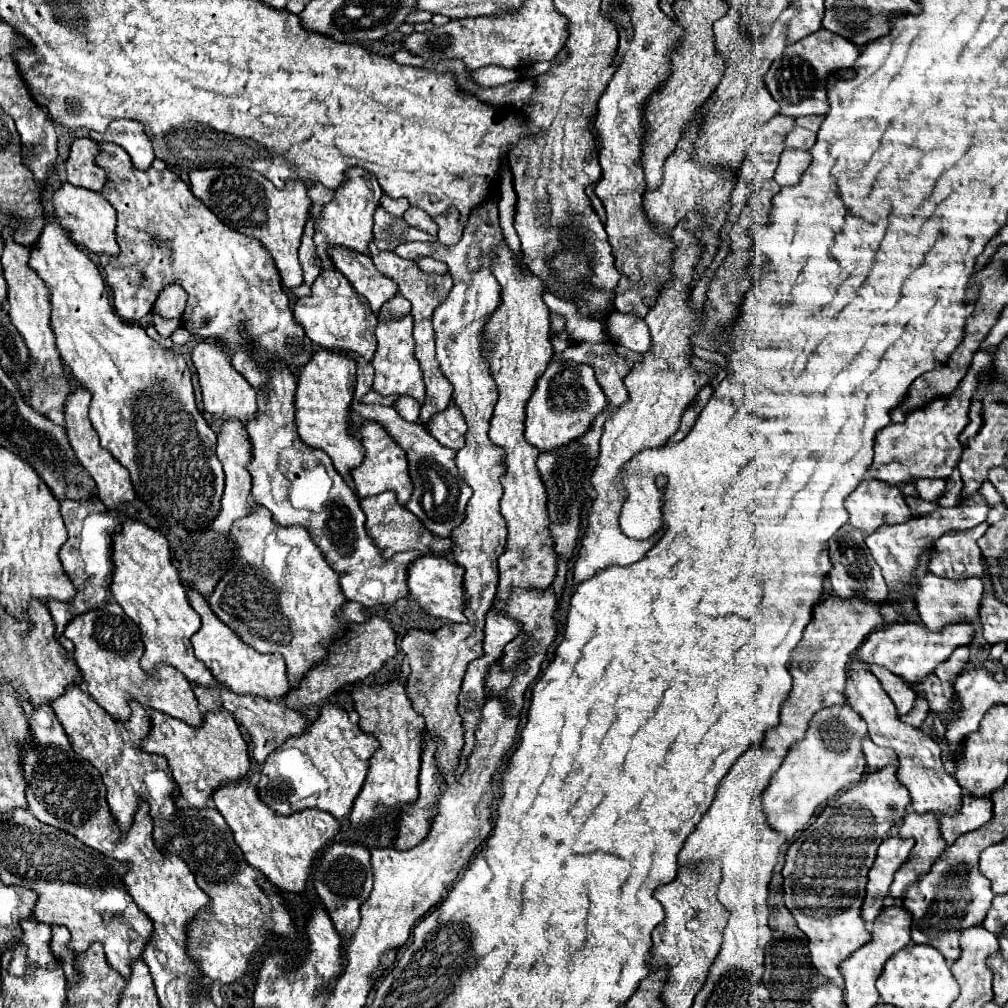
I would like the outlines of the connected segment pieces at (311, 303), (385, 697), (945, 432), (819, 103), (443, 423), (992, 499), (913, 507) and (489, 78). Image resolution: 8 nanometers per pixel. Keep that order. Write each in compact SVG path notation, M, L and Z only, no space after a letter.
M332 269L328 275L320 273L320 277L312 285L312 293L308 297L300 297L294 305L294 319L304 327L306 335L320 347L324 349L342 349L342 351L352 351L366 361L374 357L376 351L376 337L374 337L374 327L378 323L376 315L356 295L352 285L340 271Z
M402 677L382 685L358 683L354 685L352 697L356 711L360 713L360 729L380 741L378 751L370 759L366 783L350 815L354 831L362 831L366 825L376 825L378 817L384 817L404 805L412 805L418 799L418 769L422 747L420 731L424 729L424 717L412 709L412 703L404 691Z
M972 363L972 369L969 368L966 376L953 393L950 401L948 399L932 399L928 403L924 403L922 407L916 407L912 411L908 411L906 415L906 421L902 425L886 425L882 431L878 431L876 435L876 445L874 445L874 463L870 467L870 477L876 477L876 479L882 479L890 485L900 485L900 483L906 483L910 481L910 477L940 477L940 479L946 479L952 469L960 463L960 457L962 457L962 443L960 443L960 433L964 431L964 427L968 425L968 413L961 412L948 412L949 407L955 406L955 403L960 402L966 404L972 399L972 393L976 386L975 380L980 379L980 375L984 375L988 371L988 367L974 367Z
M820 29L792 45L788 45L784 51L784 57L772 63L772 67L766 75L768 91L778 101L782 115L800 117L800 115L828 113L826 81L830 79L832 71L852 67L858 57L860 57L860 49L854 43L850 43L848 39L836 35L828 29Z
M450 403L444 411L438 411L436 415L432 415L426 429L434 439L438 439L442 445L450 449L458 451L460 447L464 447L466 421L454 403Z
M986 483L986 485L980 489L980 495L984 495L984 499L986 499L986 503L988 503L990 509L1002 503L1002 497L998 495L998 491L996 491L996 487L994 487L992 483Z
M906 497L906 503L910 507L910 511L914 515L926 515L926 513L932 513L934 509L938 509L940 505L934 503L934 501L926 501L922 497Z
M488 65L484 69L476 69L472 73L472 79L482 85L482 87L496 87L496 85L504 85L508 81L518 79L520 73L514 69L506 69L506 67L498 67L498 65Z

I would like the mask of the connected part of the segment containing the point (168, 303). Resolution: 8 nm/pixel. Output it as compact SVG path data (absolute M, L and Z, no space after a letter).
M172 285L172 287L162 289L162 293L158 295L152 315L174 319L184 313L184 307L186 307L186 291L180 285Z

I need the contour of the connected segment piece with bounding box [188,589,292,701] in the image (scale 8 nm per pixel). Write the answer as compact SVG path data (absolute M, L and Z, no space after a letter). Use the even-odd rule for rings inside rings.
M188 589L188 599L190 599L190 605L194 607L194 611L202 617L202 627L192 637L194 655L212 671L212 675L218 683L226 685L230 691L234 691L238 695L248 693L248 695L254 695L254 697L266 699L266 701L282 701L292 691L284 657L260 655L258 651L252 651L252 647L248 647L246 643L240 643L240 639L236 639L236 635L232 635L232 631L228 631L228 627L224 627L224 623L220 623L216 619L212 609L208 607L208 601L200 593Z

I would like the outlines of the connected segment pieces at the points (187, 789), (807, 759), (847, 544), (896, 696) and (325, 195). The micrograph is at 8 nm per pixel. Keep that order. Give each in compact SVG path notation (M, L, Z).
M230 711L206 713L204 727L188 727L180 719L170 715L152 713L152 729L144 739L144 751L164 755L170 763L174 781L180 791L176 805L180 809L206 809L214 791L232 781L240 781L250 769L250 757L246 741Z
M848 703L820 709L812 717L804 739L790 747L784 763L772 775L768 789L761 794L768 825L792 839L810 825L816 809L820 809L822 803L826 803L846 785L858 783L866 771L862 753L862 741L866 735L866 721Z
M846 523L828 541L828 547L830 547L830 561L832 561L832 571L830 571L828 579L832 583L832 591L838 597L846 599L846 597L860 595L860 597L868 597L878 603L886 599L886 583L884 583L884 577L882 577L878 563L874 561L872 553L868 551L868 547L864 543L864 531Z
M870 667L872 673L880 679L882 689L888 693L888 697L894 701L898 715L906 715L916 701L916 691L912 691L912 687L908 683L904 683L904 679L896 679L896 675L892 675L888 669L884 667Z
M316 185L316 187L310 187L310 189L308 189L308 197L312 199L312 213L314 213L314 215L320 215L320 213L322 213L322 207L332 201L334 191L328 191L326 187Z

